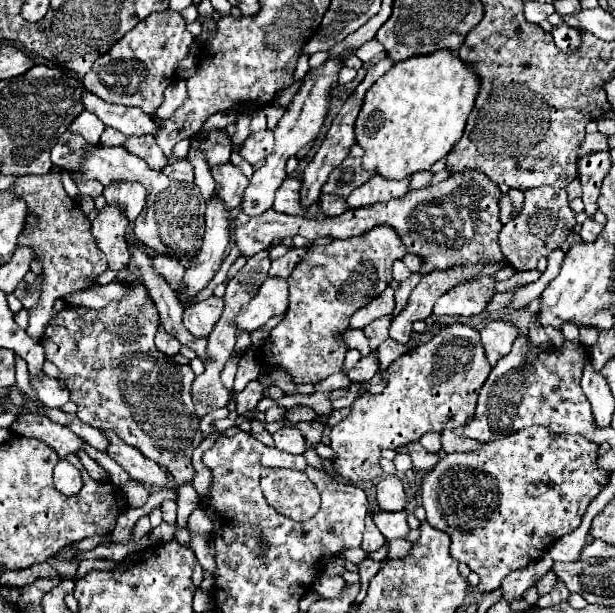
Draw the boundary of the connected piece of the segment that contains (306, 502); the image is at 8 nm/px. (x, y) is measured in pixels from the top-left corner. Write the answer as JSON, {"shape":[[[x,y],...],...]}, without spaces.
{"shape":[[[265,468],[261,490],[267,504],[291,520],[309,520],[319,510],[319,490],[303,472]]]}

